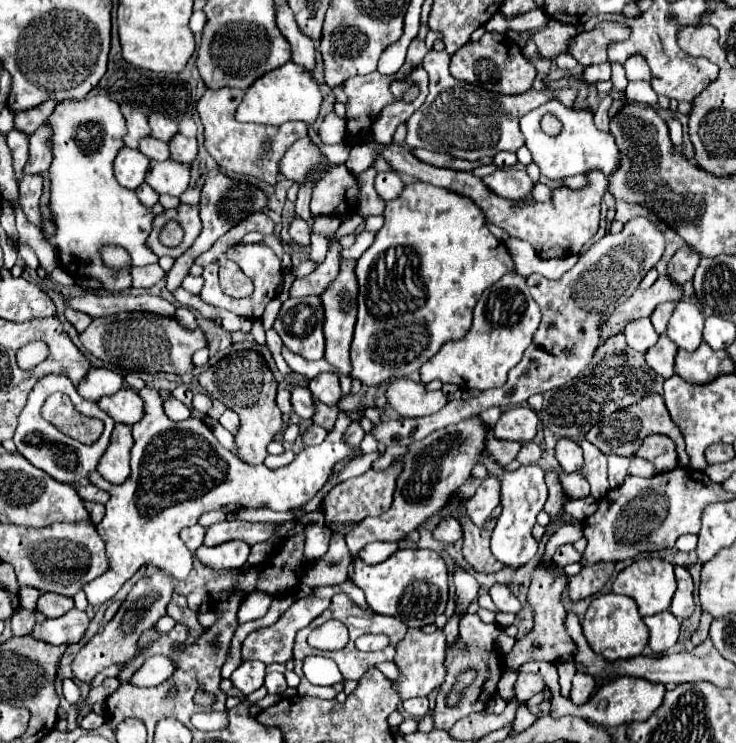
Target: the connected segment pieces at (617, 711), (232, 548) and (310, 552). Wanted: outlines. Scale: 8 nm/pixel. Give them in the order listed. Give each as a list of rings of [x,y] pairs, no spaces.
[[[530,661],[530,663],[524,663],[520,665],[520,669],[516,669],[518,673],[536,673],[536,675],[542,675],[544,683],[546,683],[546,689],[550,691],[552,699],[550,699],[550,717],[564,717],[564,715],[578,715],[582,719],[588,719],[588,721],[594,721],[602,727],[618,727],[618,725],[628,725],[632,721],[646,721],[662,703],[664,699],[664,685],[660,683],[650,683],[646,679],[640,679],[640,677],[628,677],[628,675],[622,675],[622,677],[616,677],[612,681],[606,681],[598,693],[592,697],[592,701],[588,701],[586,705],[582,707],[574,707],[574,703],[570,699],[564,699],[556,687],[556,665],[554,663],[546,663],[546,661]]]
[[[228,541],[226,545],[218,547],[206,547],[202,545],[196,549],[196,559],[214,571],[232,571],[232,569],[242,569],[250,553],[250,545],[244,541]]]
[[[308,526],[304,529],[305,548],[304,555],[312,561],[318,561],[326,551],[332,537],[332,532],[327,527]]]

